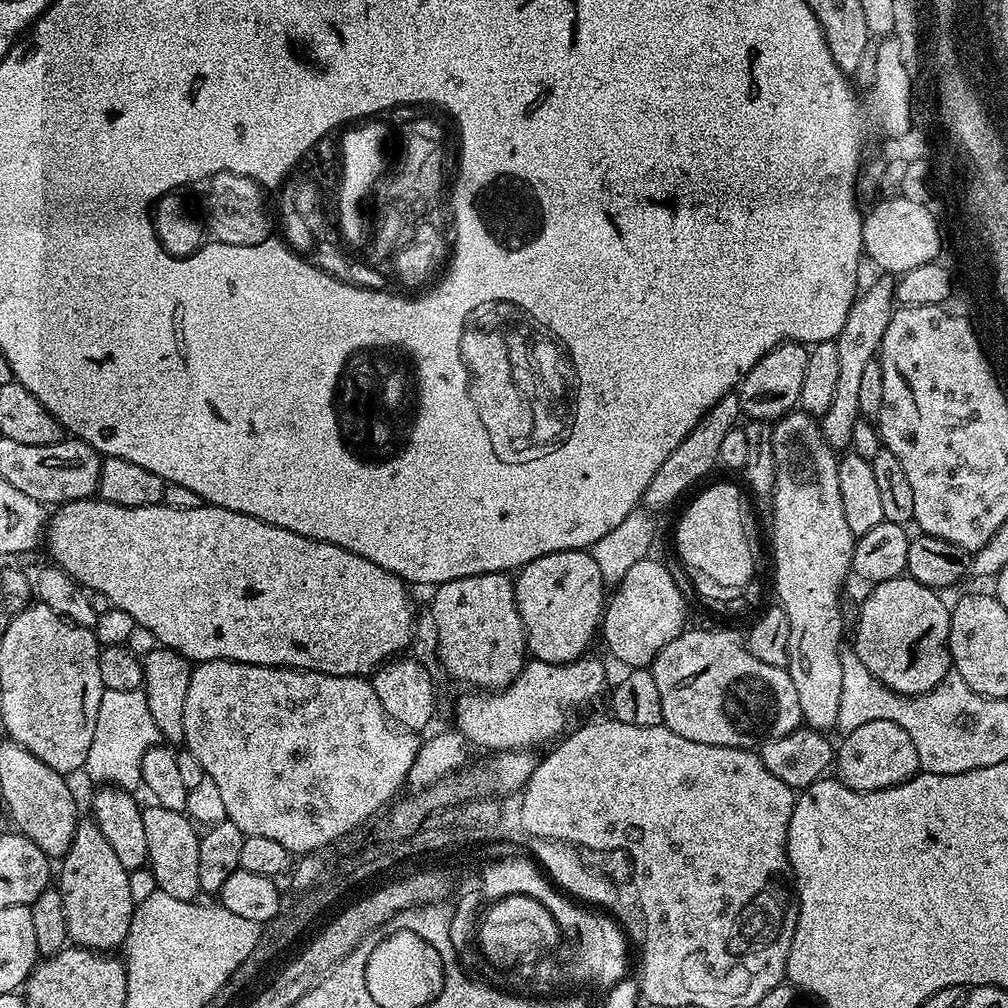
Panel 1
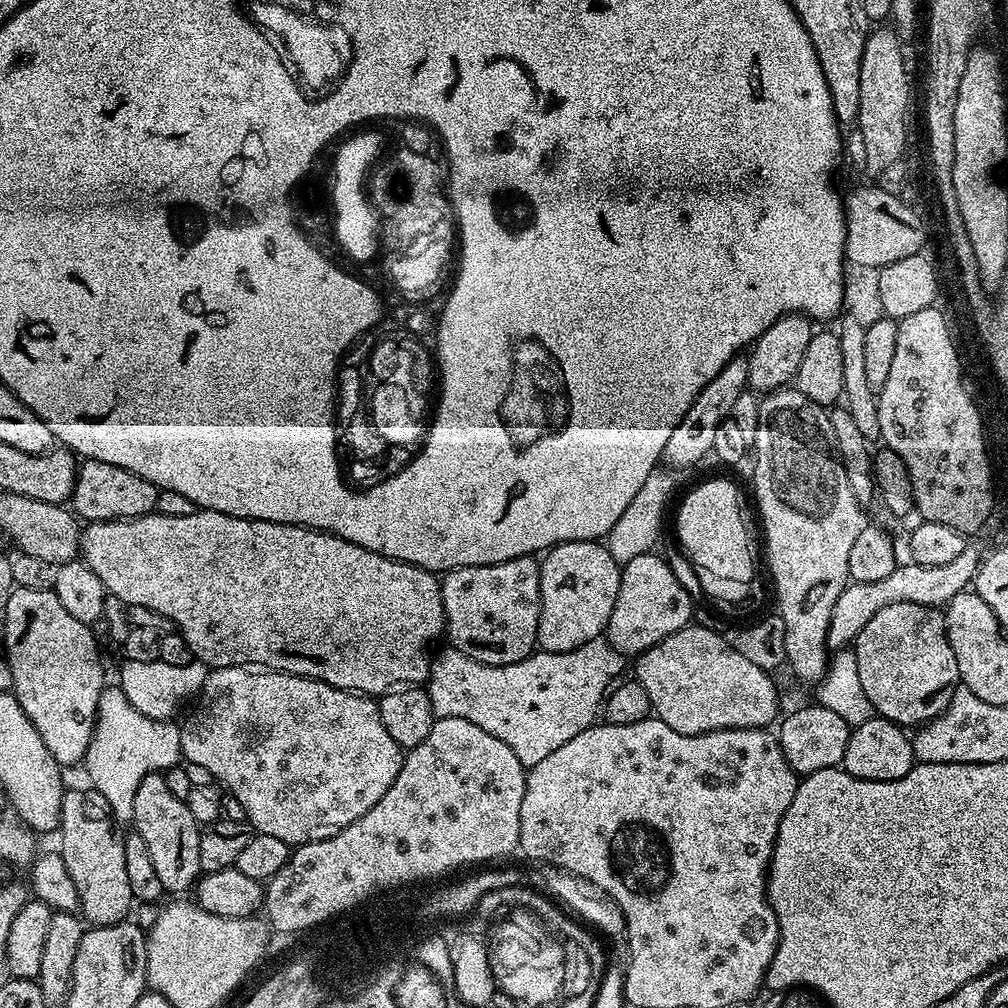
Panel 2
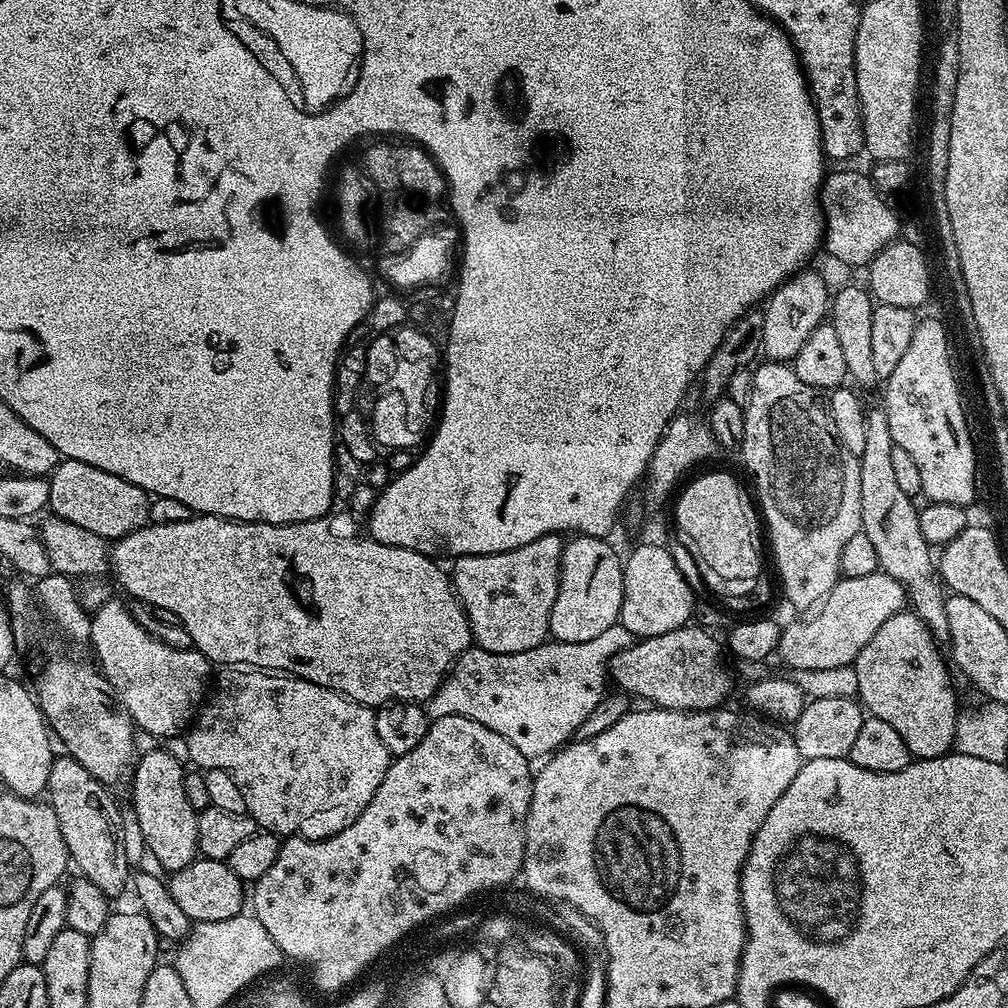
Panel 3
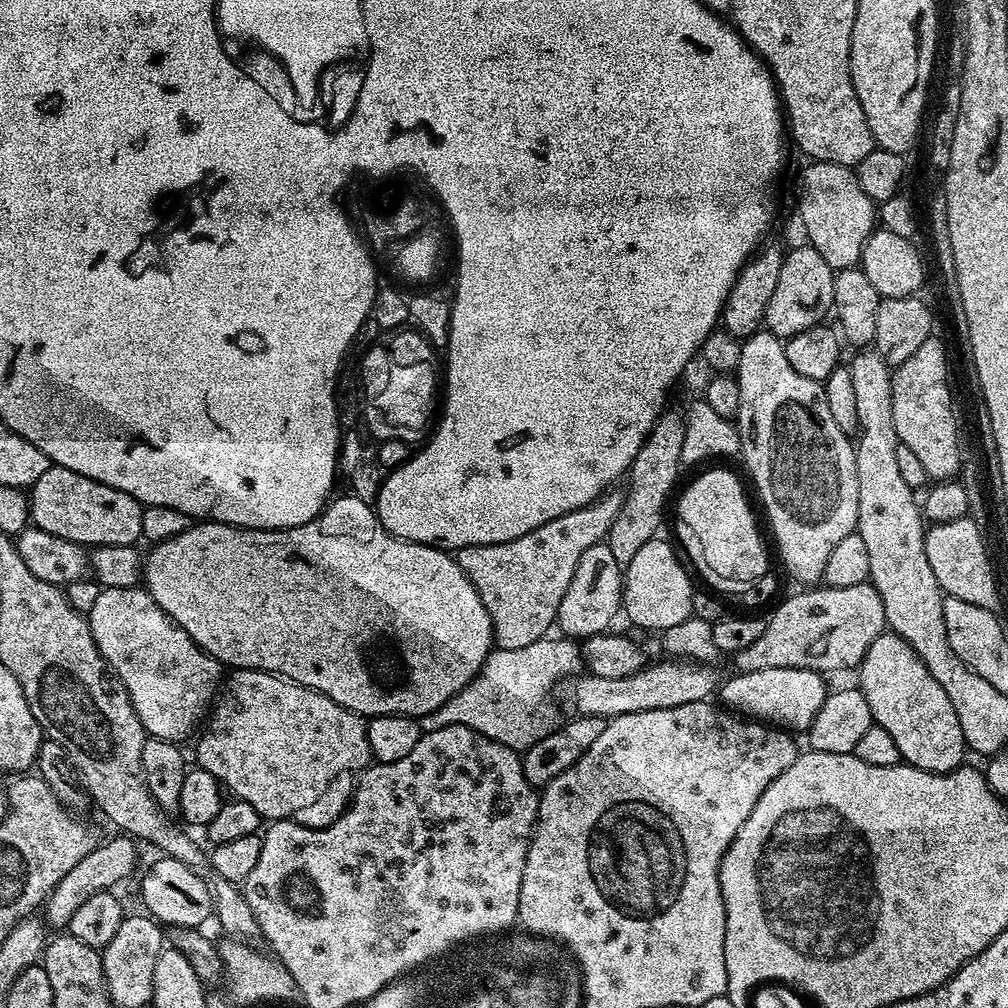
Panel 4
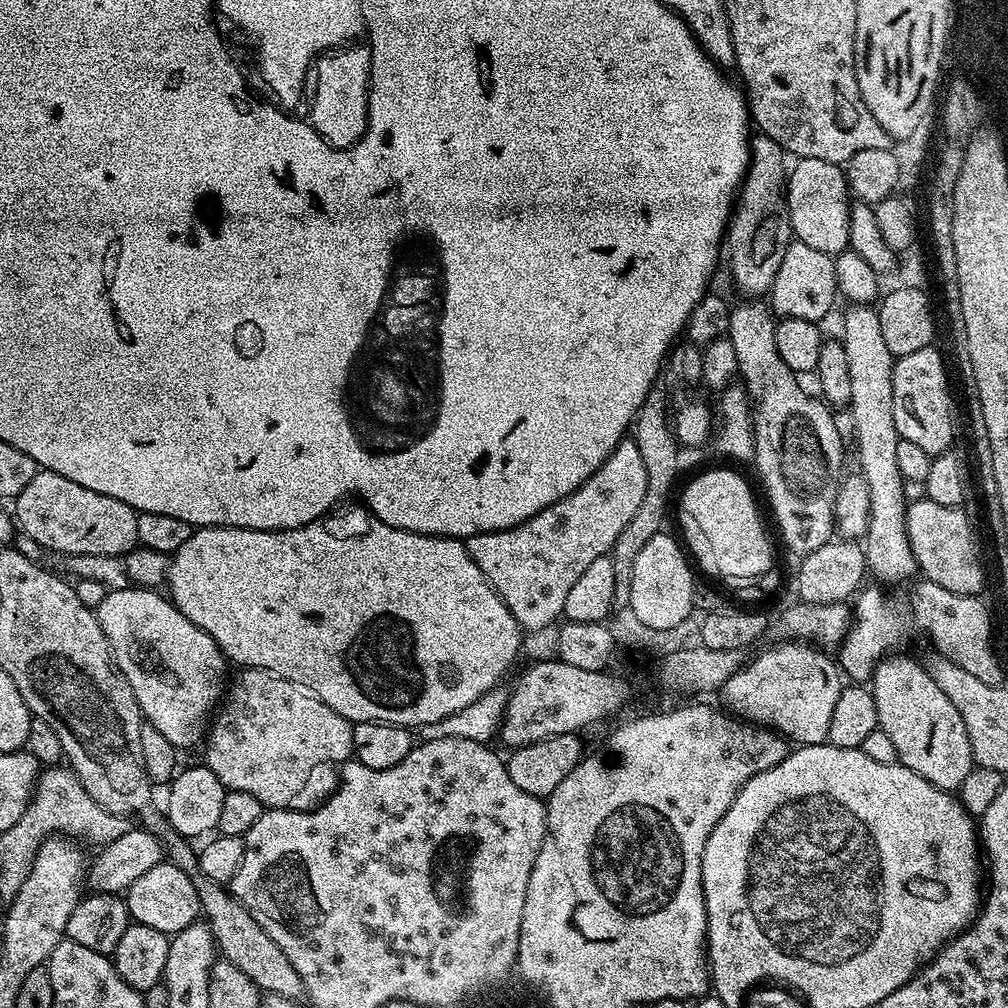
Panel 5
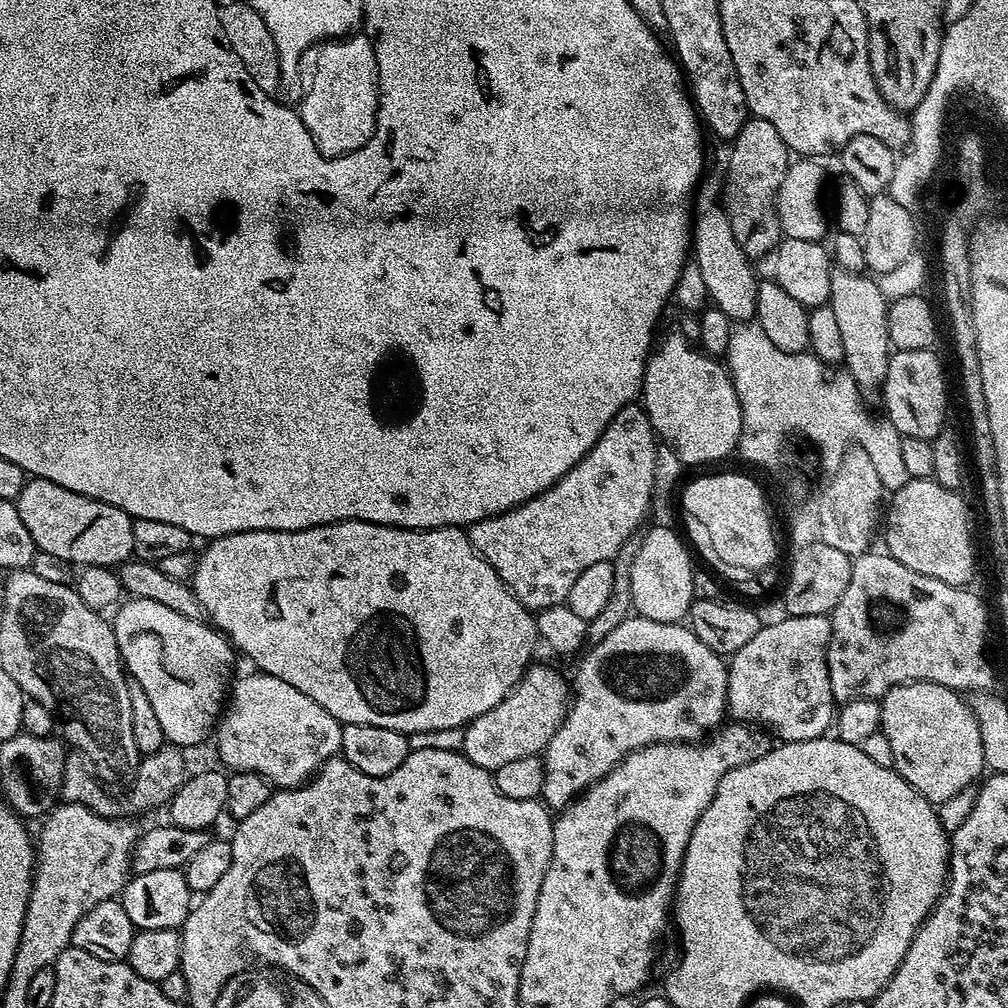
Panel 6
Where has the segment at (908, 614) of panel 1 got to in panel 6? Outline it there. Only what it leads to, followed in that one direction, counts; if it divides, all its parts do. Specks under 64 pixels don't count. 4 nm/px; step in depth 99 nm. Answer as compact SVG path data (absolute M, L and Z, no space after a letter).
M914 680L910 684L895 684L889 688L880 700L880 709L880 731L886 734L890 750L894 753L892 767L899 776L906 778L906 782L910 782L910 786L914 786L914 790L918 790L918 794L932 801L933 805L946 802L946 798L958 794L958 790L981 779L980 771L985 771L986 768L982 754L982 734L978 734L978 722L969 701L961 693L941 684L931 684L929 680Z

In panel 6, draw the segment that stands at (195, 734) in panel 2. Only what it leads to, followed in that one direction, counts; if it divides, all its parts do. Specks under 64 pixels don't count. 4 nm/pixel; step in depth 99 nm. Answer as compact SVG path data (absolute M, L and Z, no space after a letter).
M252 670L249 676L239 676L235 677L231 685L226 707L214 732L216 752L225 765L220 764L232 772L258 774L280 790L307 784L331 756L339 753L342 742L340 721L334 718L334 714L322 710L322 706L318 706L314 698L306 698L302 690L290 686L290 682L282 682L282 678L274 678L259 670Z

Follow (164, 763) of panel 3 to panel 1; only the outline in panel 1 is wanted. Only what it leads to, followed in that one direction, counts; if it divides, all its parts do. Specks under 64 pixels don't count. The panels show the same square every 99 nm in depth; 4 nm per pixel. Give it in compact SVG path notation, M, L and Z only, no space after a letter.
M158 803L142 811L142 826L146 830L146 850L150 869L159 891L173 898L195 901L201 895L198 882L198 846L200 836L197 825L184 812L164 809Z

